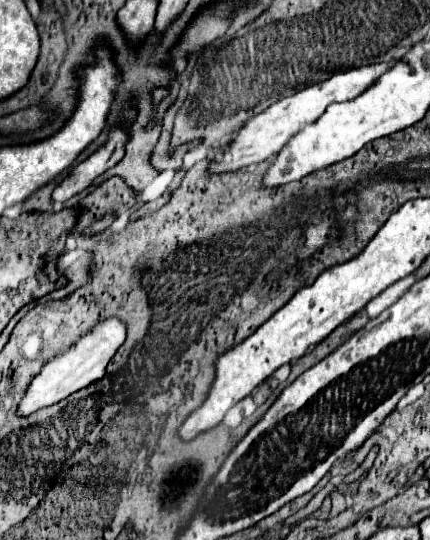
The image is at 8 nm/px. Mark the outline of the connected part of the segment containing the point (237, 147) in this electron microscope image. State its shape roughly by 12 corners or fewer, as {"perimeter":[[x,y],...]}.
{"perimeter":[[398,60],[350,68],[252,116],[230,142],[234,172],[276,156],[332,102],[360,96]]}

